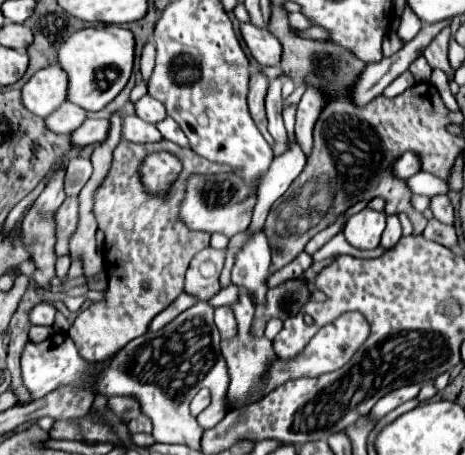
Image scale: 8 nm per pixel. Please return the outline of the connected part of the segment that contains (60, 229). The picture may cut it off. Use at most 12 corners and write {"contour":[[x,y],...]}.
{"contour":[[67,198],[55,214],[57,256],[69,252],[77,226],[77,198]]}

